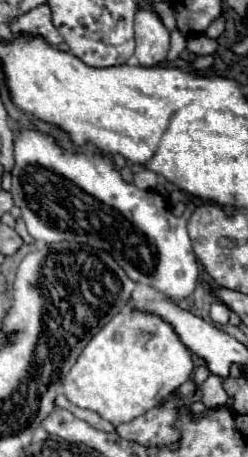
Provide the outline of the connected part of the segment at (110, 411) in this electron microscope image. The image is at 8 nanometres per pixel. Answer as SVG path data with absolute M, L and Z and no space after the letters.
M124 309L80 353L64 379L64 395L70 403L96 411L112 425L132 421L174 393L192 377L194 361L174 329L150 313Z

